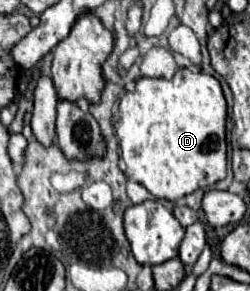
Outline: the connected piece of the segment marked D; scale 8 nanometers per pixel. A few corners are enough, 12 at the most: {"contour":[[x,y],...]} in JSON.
{"contour":[[213,75],[137,79],[113,115],[125,175],[177,201],[226,177]]}

